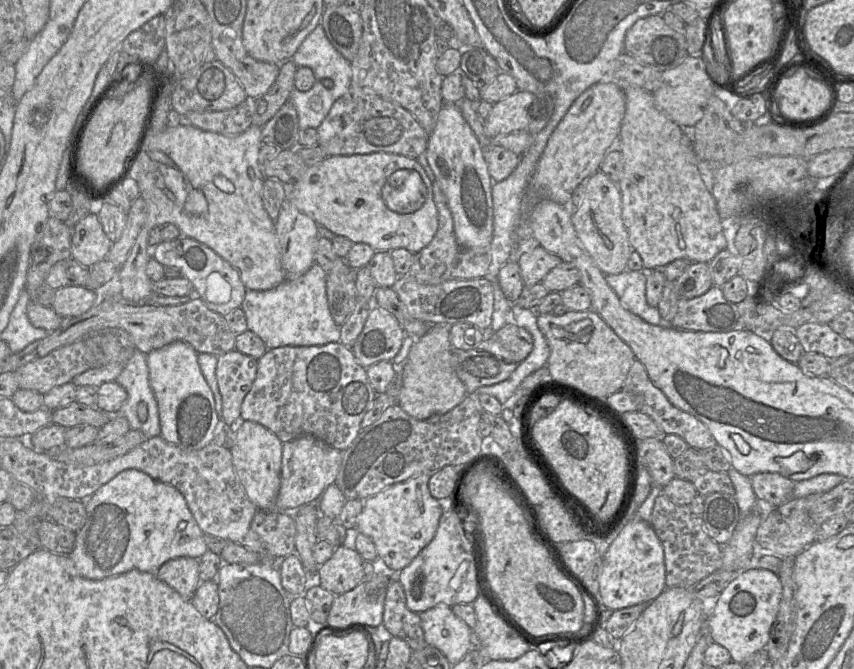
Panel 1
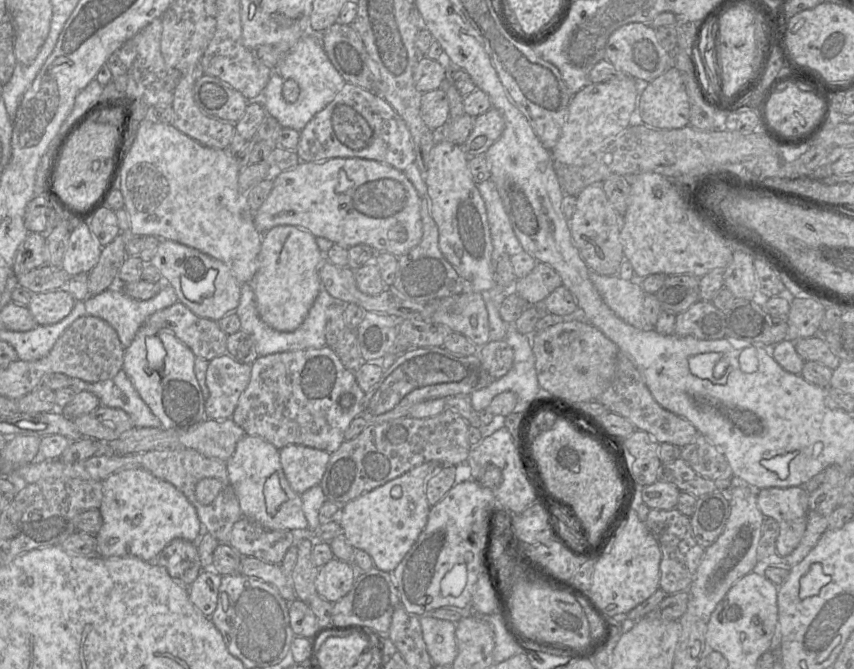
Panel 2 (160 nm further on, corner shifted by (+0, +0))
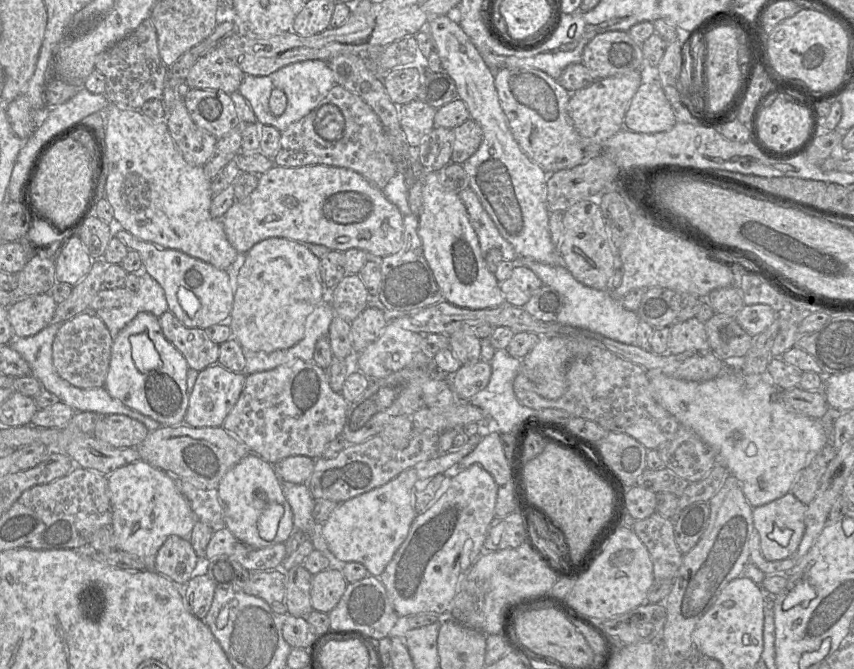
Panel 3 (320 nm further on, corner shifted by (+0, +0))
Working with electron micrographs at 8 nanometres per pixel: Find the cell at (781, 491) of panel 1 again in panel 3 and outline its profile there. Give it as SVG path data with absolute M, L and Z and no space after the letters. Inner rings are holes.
M791 492L770 503L753 508L753 524L760 536L761 552L768 561L783 560L798 549L805 533L807 506Z

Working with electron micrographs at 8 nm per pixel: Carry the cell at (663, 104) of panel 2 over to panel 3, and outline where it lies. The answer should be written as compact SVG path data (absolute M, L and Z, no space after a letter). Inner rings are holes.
M644 61L644 68L640 71L640 73L642 75L642 84L640 85L637 92L633 96L630 105L628 107L628 110L625 114L624 128L638 133L658 133L672 129L677 123L676 116L659 81L656 79L655 69L648 69L645 66L645 61Z

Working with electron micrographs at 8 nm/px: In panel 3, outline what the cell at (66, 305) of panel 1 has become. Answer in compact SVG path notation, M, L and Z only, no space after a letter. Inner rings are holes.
M48 293L12 303L7 309L14 337L29 337L39 333L51 323L57 305Z

